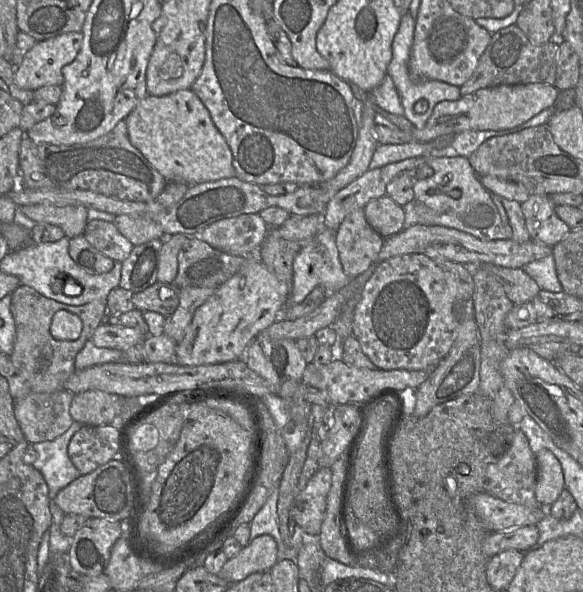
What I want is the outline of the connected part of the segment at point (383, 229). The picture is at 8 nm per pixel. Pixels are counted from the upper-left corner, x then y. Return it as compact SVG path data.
M388 196L370 200L364 207L368 224L383 238L393 236L404 229L403 207Z

